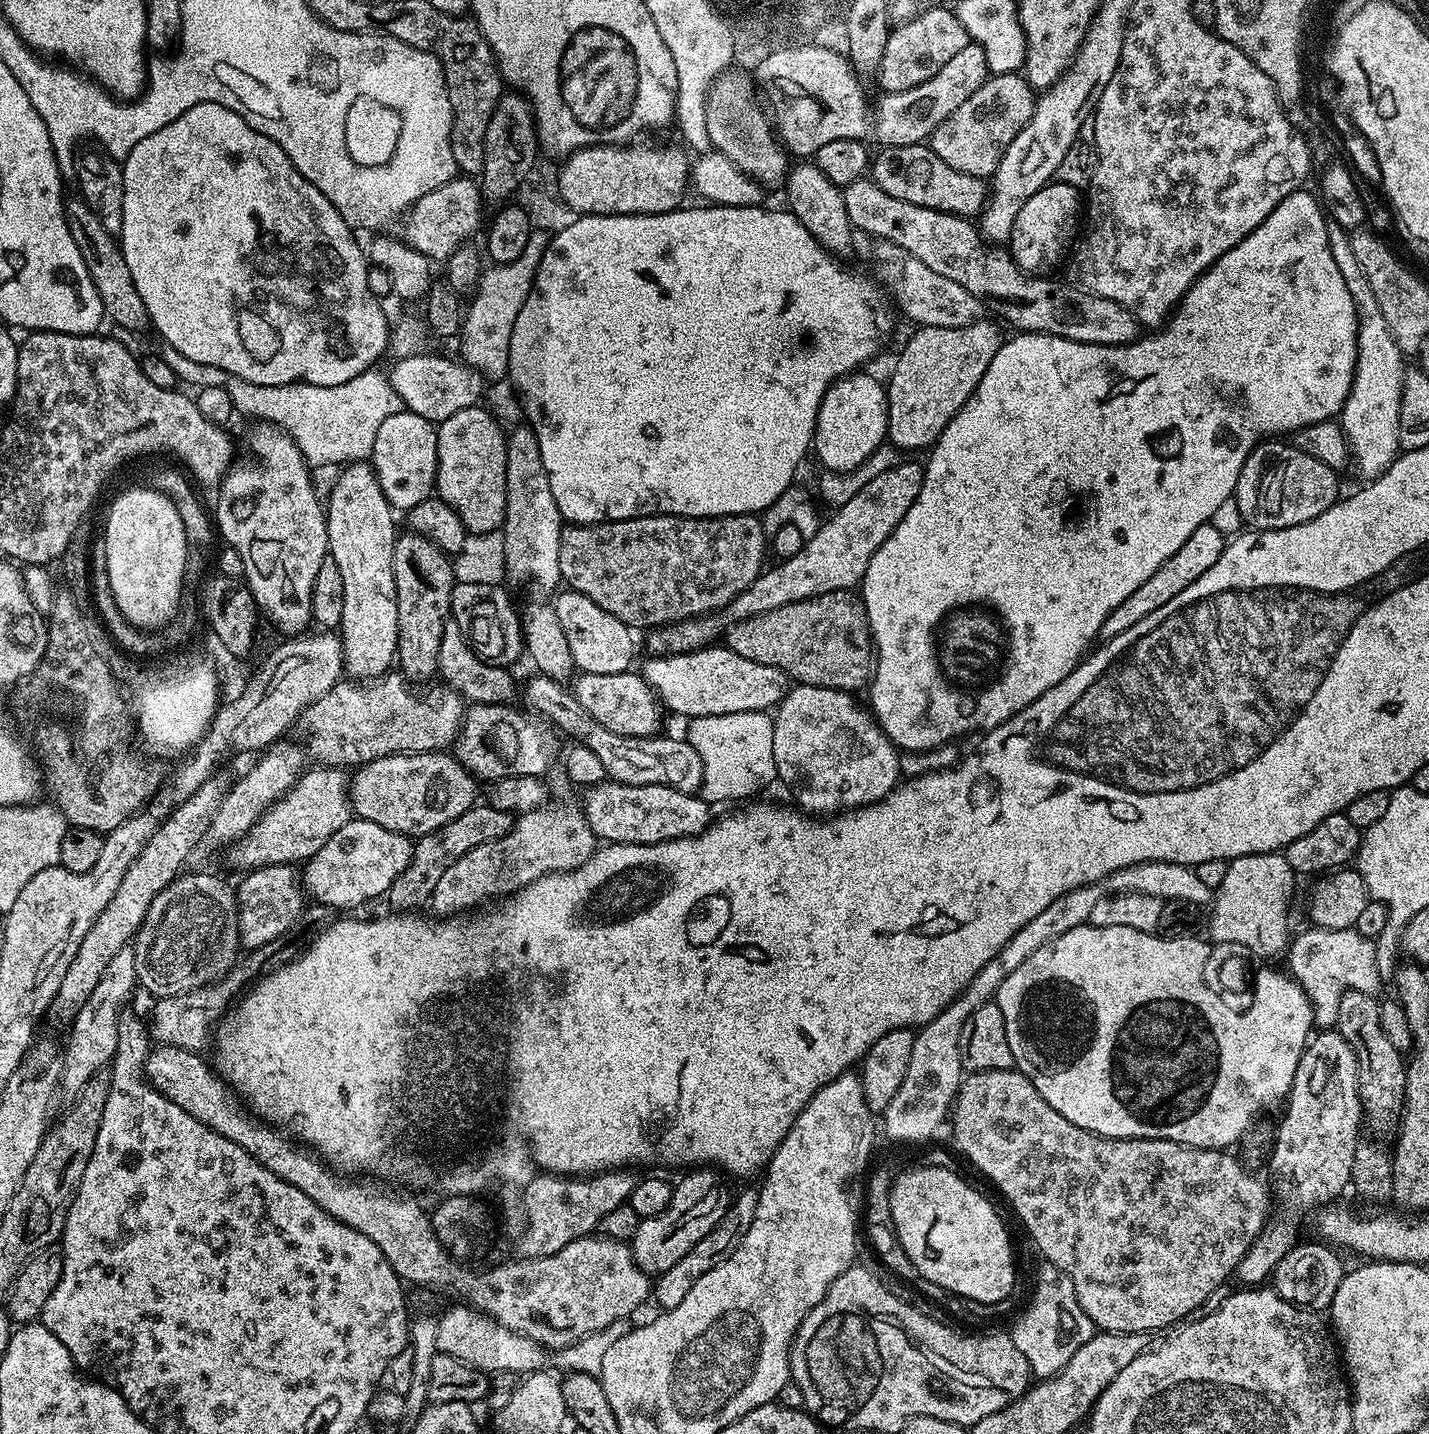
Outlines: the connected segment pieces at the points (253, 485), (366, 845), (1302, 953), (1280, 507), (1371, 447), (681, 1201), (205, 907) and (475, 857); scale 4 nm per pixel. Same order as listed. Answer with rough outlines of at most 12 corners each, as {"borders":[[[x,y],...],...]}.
{"borders":[[[248,432],[214,524],[256,607],[313,623],[328,517],[298,446]],[[349,818],[302,868],[328,908],[385,895],[413,841]],[[1308,927],[1288,970],[1331,1029],[1342,994],[1375,995],[1375,943],[1355,928]],[[1276,438],[1234,499],[1252,530],[1298,526],[1341,499],[1337,469]],[[1349,229],[1330,254],[1354,298],[1356,373],[1338,423],[1354,468],[1375,478],[1401,451],[1401,352]],[[716,1170],[675,1181],[670,1206],[630,1241],[649,1277],[680,1261],[726,1214]],[[185,871],[136,931],[152,998],[227,976],[242,952],[235,891]],[[564,804],[517,815],[442,874],[440,918],[518,894],[595,854]]]}

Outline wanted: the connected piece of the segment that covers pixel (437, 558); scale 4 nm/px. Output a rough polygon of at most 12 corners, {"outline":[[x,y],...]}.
{"outline":[[408,530],[392,565],[396,660],[431,681],[452,610],[449,553]]}

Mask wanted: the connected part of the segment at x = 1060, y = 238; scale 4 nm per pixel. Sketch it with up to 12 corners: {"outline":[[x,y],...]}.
{"outline":[[1049,182],[1018,210],[1022,272],[1043,273],[1082,220],[1081,193]]}

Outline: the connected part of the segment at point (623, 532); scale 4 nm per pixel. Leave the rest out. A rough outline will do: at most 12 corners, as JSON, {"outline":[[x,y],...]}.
{"outline":[[761,517],[560,529],[571,591],[633,630],[723,610]]}

